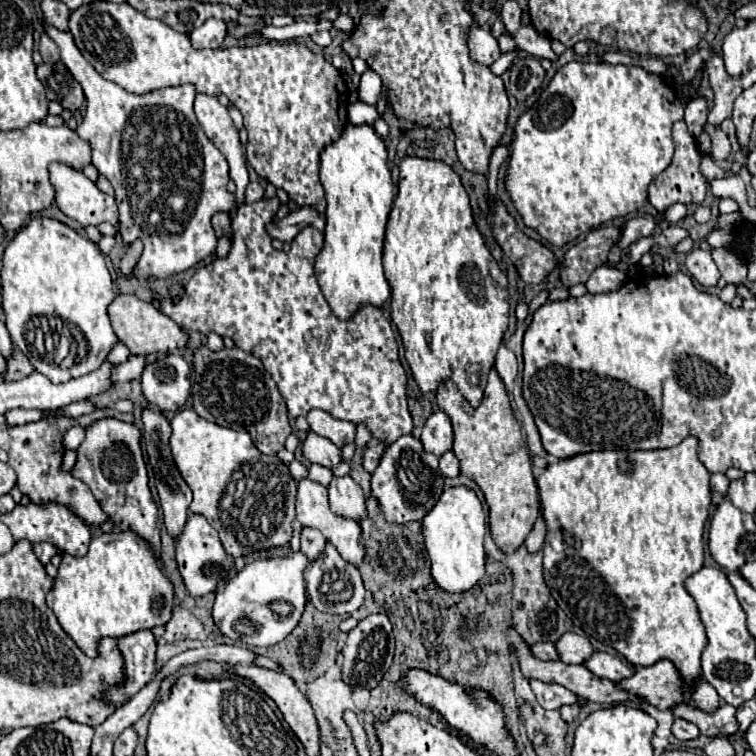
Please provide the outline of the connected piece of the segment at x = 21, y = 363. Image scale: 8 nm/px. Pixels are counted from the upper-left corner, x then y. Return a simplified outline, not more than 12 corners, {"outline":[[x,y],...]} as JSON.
{"outline":[[14,348],[8,360],[6,380],[22,380],[34,372],[28,358]]}

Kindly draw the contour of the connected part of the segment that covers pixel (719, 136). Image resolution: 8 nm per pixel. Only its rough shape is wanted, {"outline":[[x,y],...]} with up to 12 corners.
{"outline":[[706,124],[704,130],[712,138],[710,156],[724,160],[730,154],[728,136]]}

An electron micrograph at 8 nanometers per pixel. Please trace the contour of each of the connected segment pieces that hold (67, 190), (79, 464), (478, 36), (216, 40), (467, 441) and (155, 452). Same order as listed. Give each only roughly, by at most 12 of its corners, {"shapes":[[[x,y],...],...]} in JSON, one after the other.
{"shapes":[[[62,162],[50,164],[58,208],[82,226],[118,226],[114,198]],[[102,418],[86,428],[70,474],[108,520],[160,558],[158,505],[140,430]],[[472,22],[468,50],[472,60],[490,66],[502,54],[498,40]],[[206,20],[190,32],[192,46],[220,48],[226,24]],[[492,368],[472,408],[454,382],[436,404],[460,472],[484,492],[500,550],[538,518],[522,426]],[[152,406],[142,412],[148,460],[168,534],[188,518],[192,490],[168,446],[170,422]]]}

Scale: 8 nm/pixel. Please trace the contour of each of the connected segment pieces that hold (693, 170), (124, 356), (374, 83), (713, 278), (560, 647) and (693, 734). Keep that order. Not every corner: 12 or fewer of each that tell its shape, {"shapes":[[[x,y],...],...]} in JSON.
{"shapes":[[[686,122],[674,124],[676,152],[648,188],[650,204],[702,204],[706,178]],[[122,342],[108,354],[110,364],[128,360],[130,350]],[[374,70],[360,78],[358,94],[364,102],[376,102],[382,80]],[[710,252],[686,256],[686,270],[702,286],[716,286],[720,272]],[[562,634],[556,642],[558,658],[582,664],[594,652],[584,636]],[[676,718],[672,734],[678,740],[698,738],[700,732],[692,722]]]}

